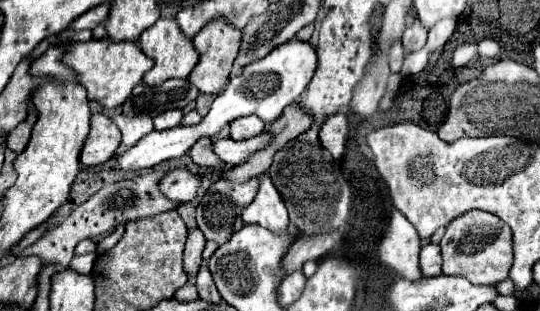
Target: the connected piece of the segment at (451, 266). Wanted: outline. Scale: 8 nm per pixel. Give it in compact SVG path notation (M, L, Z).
M473 209L459 215L447 225L447 231L439 245L443 255L443 275L459 275L469 279L471 283L481 285L495 285L509 275L513 263L511 229L507 223L487 211Z

